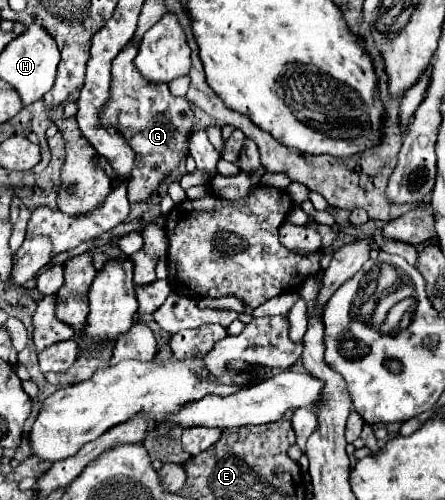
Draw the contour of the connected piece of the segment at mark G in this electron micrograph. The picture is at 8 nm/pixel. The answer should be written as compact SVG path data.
M128 42L112 60L110 100L100 110L100 122L106 126L116 126L136 154L134 168L126 184L128 200L132 204L146 202L150 196L158 194L160 178L172 174L178 168L178 162L188 156L188 144L194 130L192 104L186 98L172 96L168 84L152 84L144 80L132 64L136 52L136 44Z

